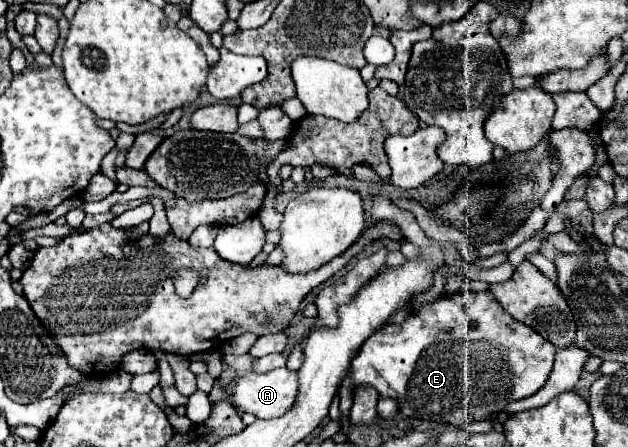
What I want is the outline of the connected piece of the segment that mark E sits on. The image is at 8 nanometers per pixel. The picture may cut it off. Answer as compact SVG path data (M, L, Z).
M460 292L422 306L402 324L388 324L372 334L352 360L352 384L354 388L370 386L380 396L396 400L408 418L464 426L488 420L504 412L508 402L538 392L552 372L556 352L558 348L552 342L516 322L490 292Z

